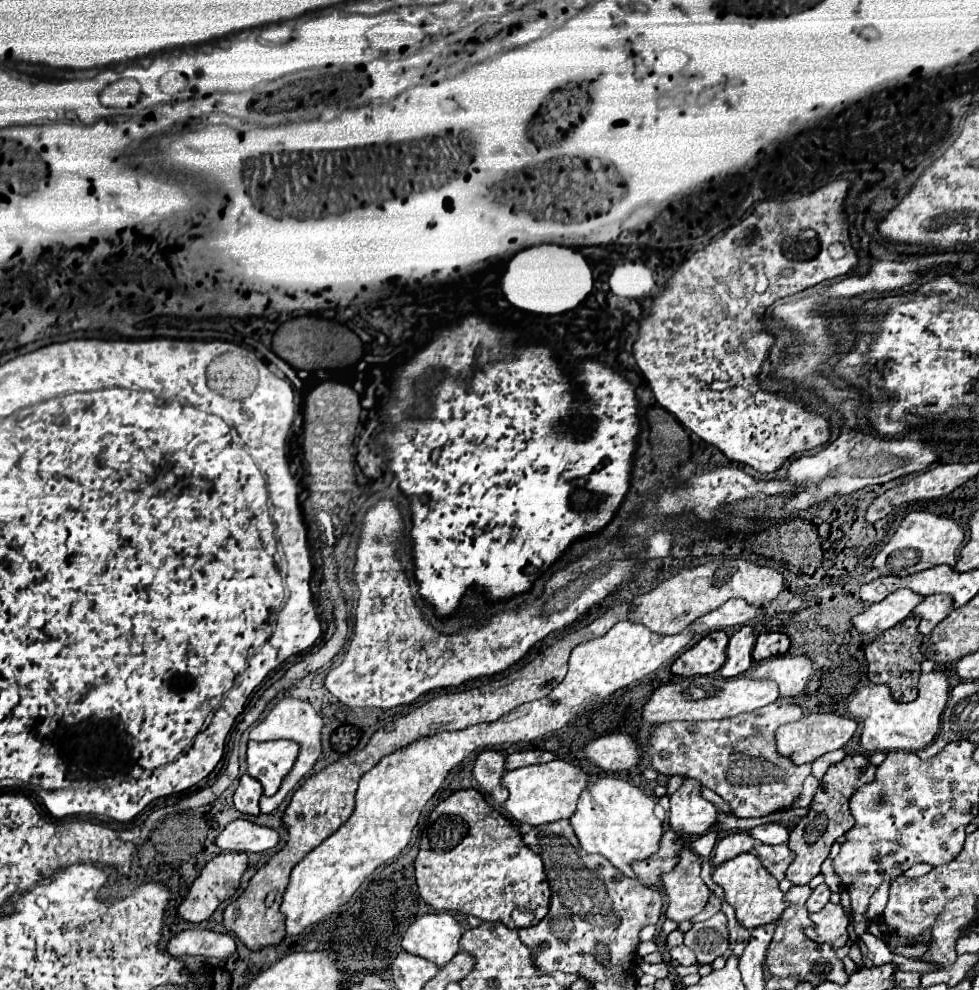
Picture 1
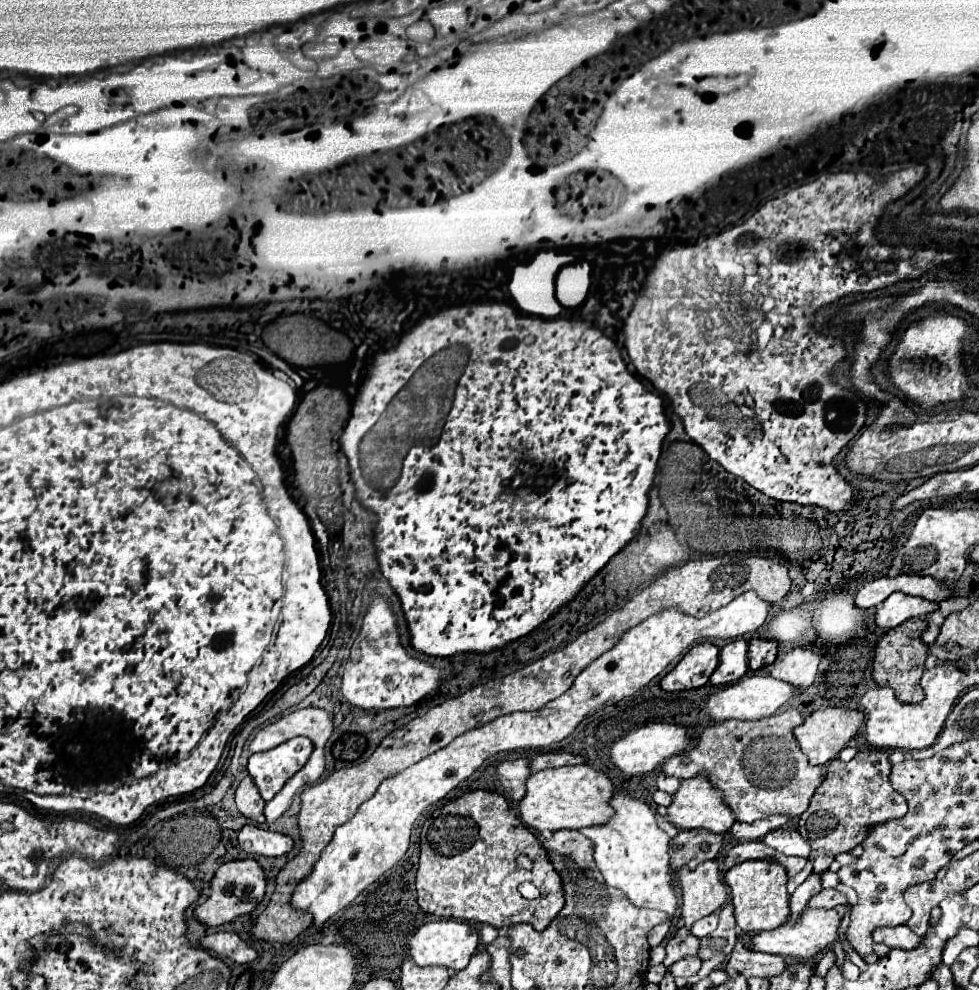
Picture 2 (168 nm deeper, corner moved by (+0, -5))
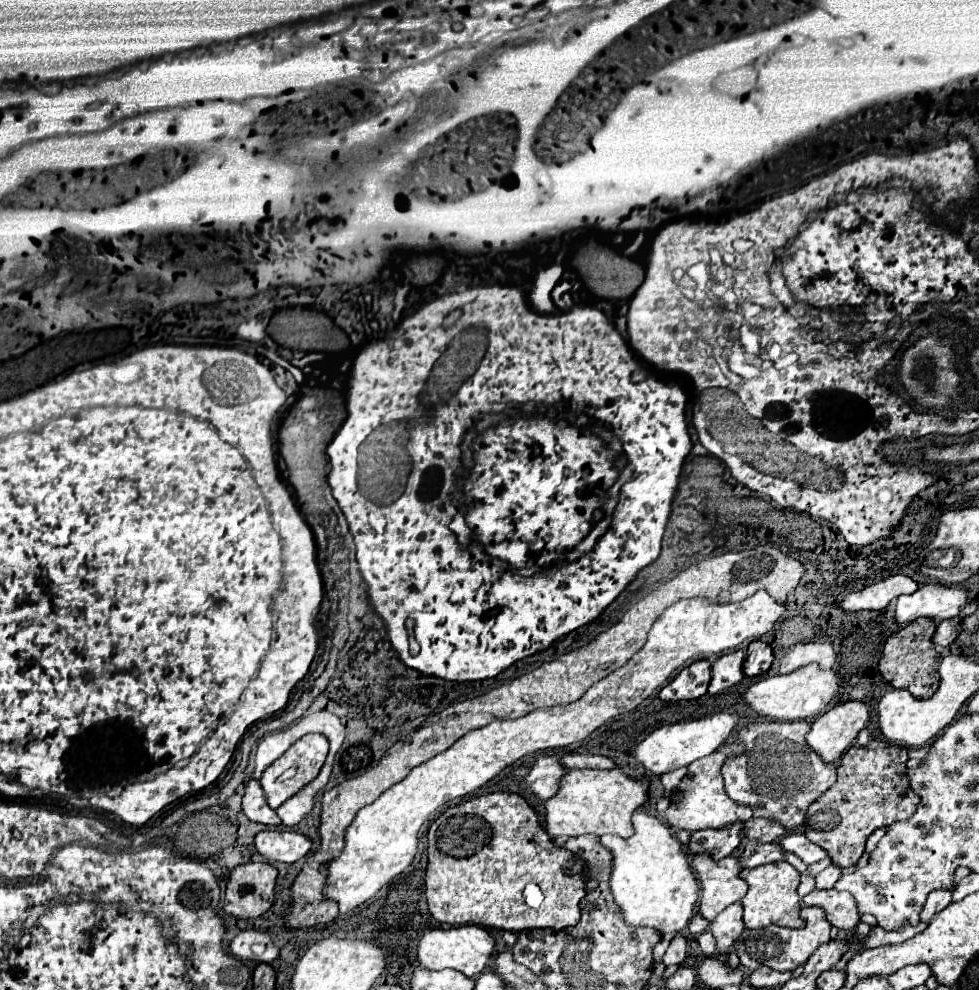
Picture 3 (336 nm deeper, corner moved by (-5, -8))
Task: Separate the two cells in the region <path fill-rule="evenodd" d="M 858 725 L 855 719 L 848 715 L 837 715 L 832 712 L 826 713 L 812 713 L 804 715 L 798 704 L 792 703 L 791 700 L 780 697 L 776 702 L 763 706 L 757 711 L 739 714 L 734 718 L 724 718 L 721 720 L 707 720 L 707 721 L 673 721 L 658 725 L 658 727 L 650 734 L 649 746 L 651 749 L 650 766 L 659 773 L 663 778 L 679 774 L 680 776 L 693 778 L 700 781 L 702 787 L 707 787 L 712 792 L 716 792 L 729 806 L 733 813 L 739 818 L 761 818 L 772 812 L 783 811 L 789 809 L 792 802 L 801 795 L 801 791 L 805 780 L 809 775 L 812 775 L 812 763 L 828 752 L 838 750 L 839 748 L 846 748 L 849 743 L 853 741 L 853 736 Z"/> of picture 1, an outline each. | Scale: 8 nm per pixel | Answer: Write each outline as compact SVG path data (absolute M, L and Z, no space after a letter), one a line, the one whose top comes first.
M780 697L776 702L763 706L757 711L739 714L734 718L724 718L721 720L707 720L707 721L673 721L668 723L663 723L658 725L658 727L650 734L649 746L651 749L650 757L650 766L659 773L663 778L679 774L680 776L693 778L694 780L700 781L702 787L707 787L712 792L716 792L729 806L732 808L733 813L739 818L761 818L765 817L772 812L783 811L789 809L789 806L792 805L792 802L801 795L801 791L805 780L809 775L812 775L812 763L806 764L795 764L788 756L783 756L777 750L776 745L776 732L778 728L784 724L795 722L801 720L801 717L804 716L803 711L798 704L792 703L791 700Z
M832 712L812 713L804 715L801 720L784 724L776 732L777 750L783 756L788 756L795 764L813 763L828 752L846 748L853 741L858 725L855 719L848 715L837 715Z

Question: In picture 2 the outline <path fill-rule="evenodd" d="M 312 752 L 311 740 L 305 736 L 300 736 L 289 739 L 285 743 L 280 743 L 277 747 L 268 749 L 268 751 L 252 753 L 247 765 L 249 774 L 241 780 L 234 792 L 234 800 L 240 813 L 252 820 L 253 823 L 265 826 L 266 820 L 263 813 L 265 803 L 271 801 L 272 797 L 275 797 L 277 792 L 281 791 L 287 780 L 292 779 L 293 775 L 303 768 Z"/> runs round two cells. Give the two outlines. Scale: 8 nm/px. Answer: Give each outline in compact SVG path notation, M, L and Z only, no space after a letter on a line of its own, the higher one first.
M305 736L280 743L268 751L252 753L247 770L264 801L271 801L278 791L307 763L313 752L311 740Z
M247 775L243 778L234 794L236 807L240 813L252 820L253 823L265 826L266 820L263 811L266 801L261 798L259 789L252 777Z

